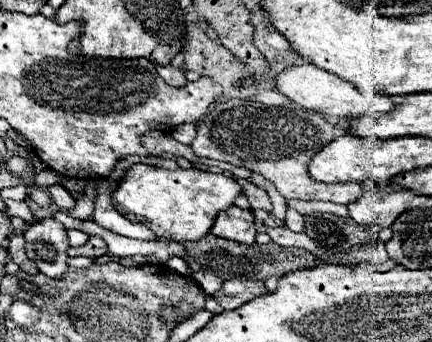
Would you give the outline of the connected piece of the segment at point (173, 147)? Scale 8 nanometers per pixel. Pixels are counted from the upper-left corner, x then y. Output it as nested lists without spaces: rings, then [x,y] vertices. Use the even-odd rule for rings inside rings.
[[[148,131],[148,133],[144,133],[140,139],[142,139],[144,149],[148,149],[150,155],[172,153],[172,155],[176,155],[176,157],[184,157],[184,159],[188,159],[188,161],[192,161],[192,163],[198,163],[198,165],[204,165],[204,167],[216,167],[216,169],[221,171],[232,171],[236,177],[250,179],[250,171],[246,171],[246,169],[240,169],[240,167],[230,163],[206,159],[206,157],[196,157],[190,145],[184,145],[184,143],[176,141],[176,139],[174,139],[172,135],[168,135],[168,133]]]

